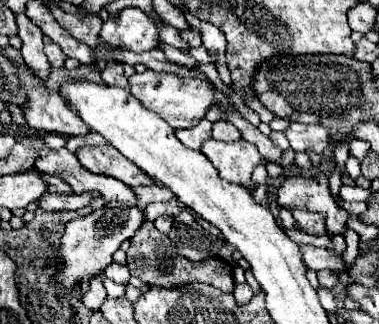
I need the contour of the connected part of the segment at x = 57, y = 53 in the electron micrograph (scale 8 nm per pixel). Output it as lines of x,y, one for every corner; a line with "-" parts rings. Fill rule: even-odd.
46,40
46,42
44,42
44,52
46,52
46,56
48,56
50,66
54,66
54,68
62,68
62,66
64,66
66,56
64,56
62,48
60,48
56,42

